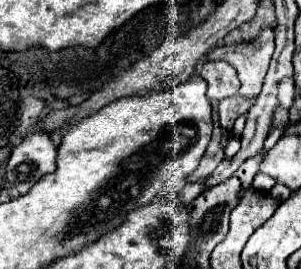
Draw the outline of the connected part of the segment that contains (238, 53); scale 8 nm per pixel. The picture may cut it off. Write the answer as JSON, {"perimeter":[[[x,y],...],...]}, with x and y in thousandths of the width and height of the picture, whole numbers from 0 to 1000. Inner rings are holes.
{"perimeter":[[[867,108],[854,130],[854,152],[821,152],[794,167],[761,175],[714,175],[684,204],[684,227],[741,223],[767,234],[787,257],[801,331],[801,361],[854,361],[874,316],[874,286],[894,257],[894,227],[907,204],[914,160],[907,160],[907,115]]]}

